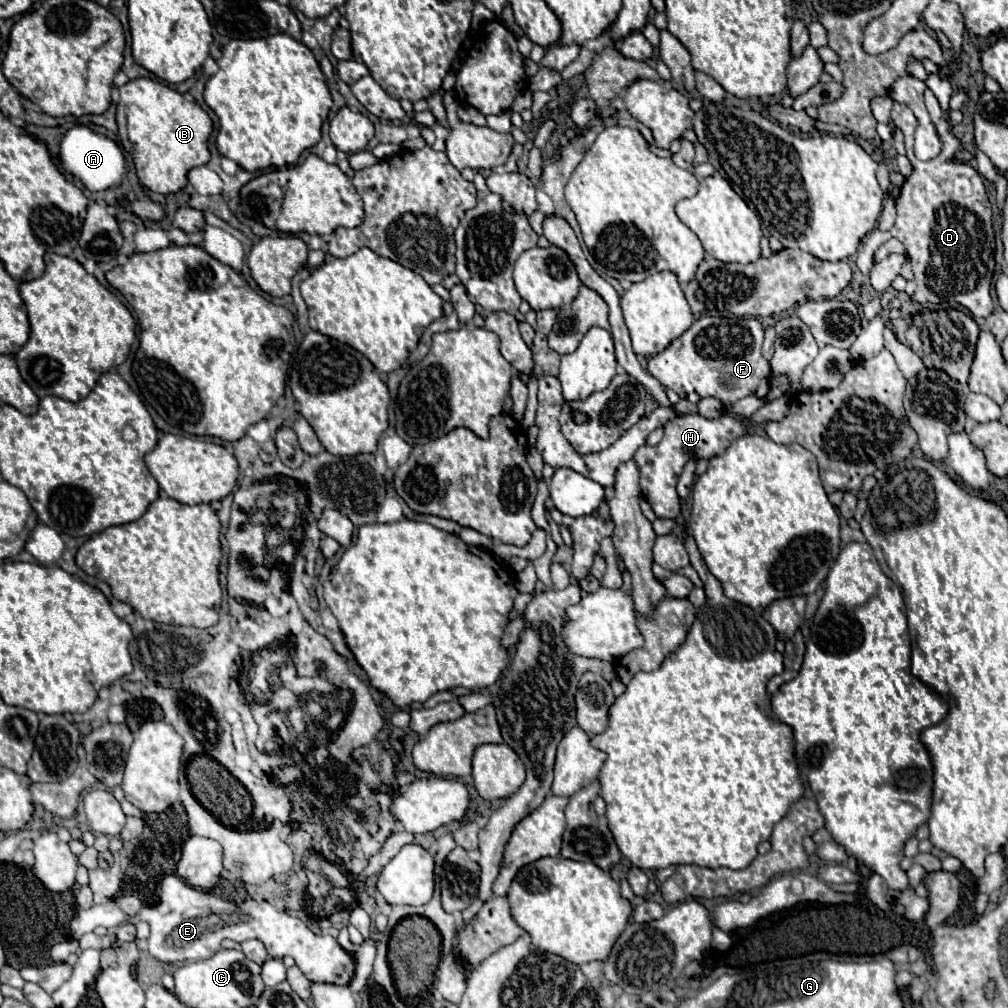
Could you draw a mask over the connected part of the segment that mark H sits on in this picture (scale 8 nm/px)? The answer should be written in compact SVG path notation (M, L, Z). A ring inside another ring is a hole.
M728 411L724 415L720 415L718 419L706 419L698 413L672 417L664 425L662 441L654 447L642 445L642 449L638 449L638 453L634 455L634 461L640 469L642 493L648 499L648 503L652 505L654 513L658 517L670 517L670 519L680 517L680 497L676 493L676 483L678 483L678 477L680 477L684 465L690 459L700 461L700 459L710 459L710 457L722 455L734 439L744 437L746 433L748 433L746 423L738 415L728 413Z

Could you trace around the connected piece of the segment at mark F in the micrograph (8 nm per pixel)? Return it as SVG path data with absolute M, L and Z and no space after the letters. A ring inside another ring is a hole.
M702 315L670 347L650 357L648 371L680 397L688 393L690 385L700 397L716 397L724 405L732 405L748 395L764 399L770 391L770 365L760 353L762 341L764 327L756 317Z

